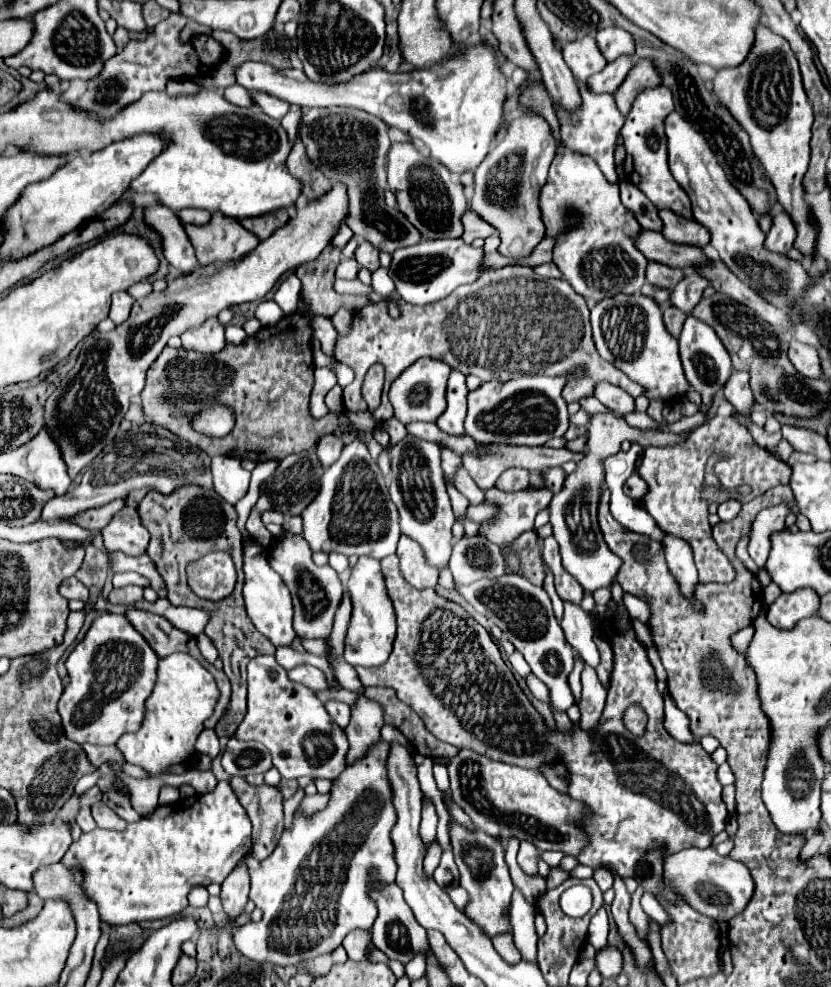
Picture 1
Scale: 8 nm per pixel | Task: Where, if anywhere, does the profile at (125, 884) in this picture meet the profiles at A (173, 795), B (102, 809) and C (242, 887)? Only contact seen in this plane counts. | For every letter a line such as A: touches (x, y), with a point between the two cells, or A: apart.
A: touches (171, 803)
B: touches (112, 829)
C: touches (230, 872)

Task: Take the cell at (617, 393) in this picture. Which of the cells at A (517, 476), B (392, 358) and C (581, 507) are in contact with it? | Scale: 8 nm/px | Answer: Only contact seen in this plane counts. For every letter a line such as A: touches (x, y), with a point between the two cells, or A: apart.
A: apart
B: touches (615, 384)
C: touches (616, 412)

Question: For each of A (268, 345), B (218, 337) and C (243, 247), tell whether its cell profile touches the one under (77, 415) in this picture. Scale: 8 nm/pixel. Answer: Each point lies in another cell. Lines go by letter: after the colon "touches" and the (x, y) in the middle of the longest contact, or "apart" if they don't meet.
A: touches (149, 367)
B: touches (198, 324)
C: touches (231, 260)

